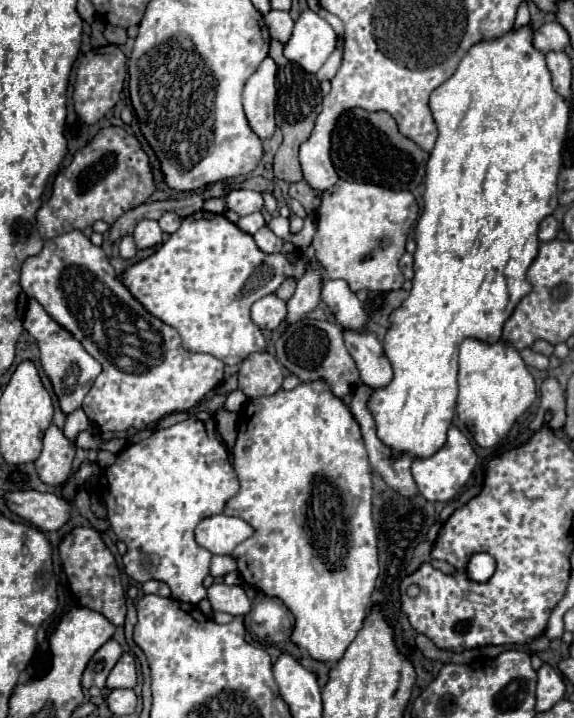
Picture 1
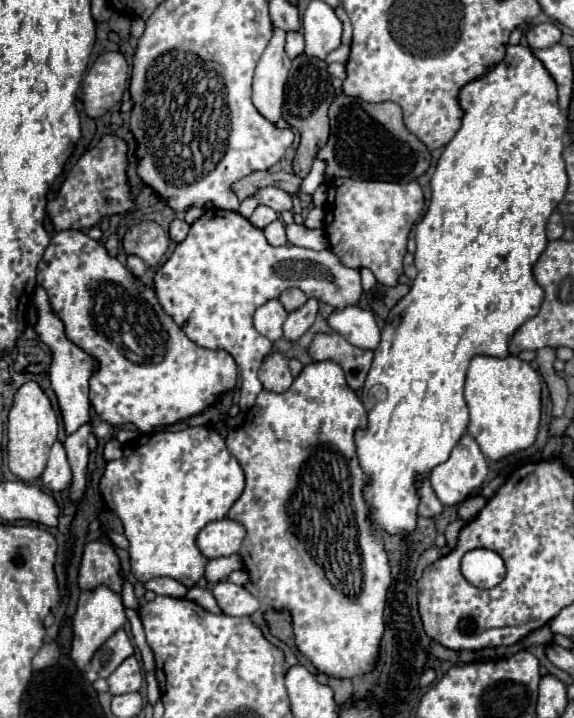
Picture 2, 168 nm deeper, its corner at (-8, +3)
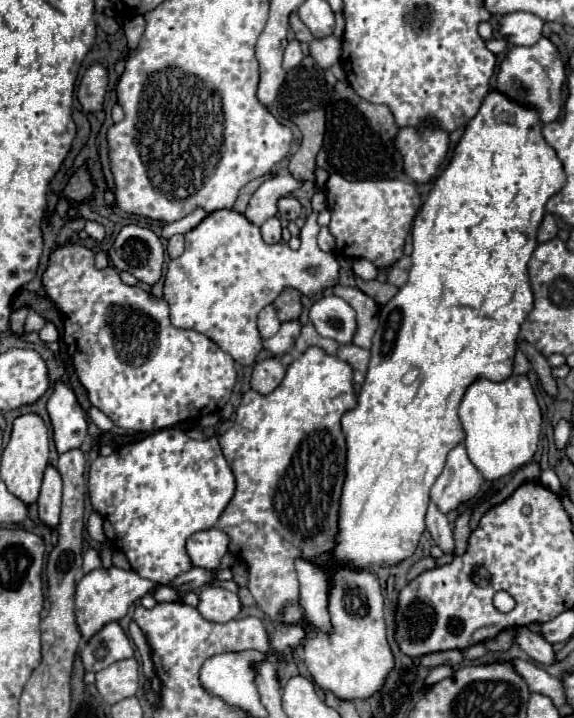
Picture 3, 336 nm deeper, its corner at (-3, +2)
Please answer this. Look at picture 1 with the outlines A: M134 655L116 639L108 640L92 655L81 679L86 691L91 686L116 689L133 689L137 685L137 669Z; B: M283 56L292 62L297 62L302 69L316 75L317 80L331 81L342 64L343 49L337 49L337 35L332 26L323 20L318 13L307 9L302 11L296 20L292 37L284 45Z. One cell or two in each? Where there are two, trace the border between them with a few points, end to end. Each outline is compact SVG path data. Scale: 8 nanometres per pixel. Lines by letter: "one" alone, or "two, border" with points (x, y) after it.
A: two, border (125, 649), (109, 671), (105, 679), (105, 686)
B: two, border (336, 49), (327, 57), (316, 74)

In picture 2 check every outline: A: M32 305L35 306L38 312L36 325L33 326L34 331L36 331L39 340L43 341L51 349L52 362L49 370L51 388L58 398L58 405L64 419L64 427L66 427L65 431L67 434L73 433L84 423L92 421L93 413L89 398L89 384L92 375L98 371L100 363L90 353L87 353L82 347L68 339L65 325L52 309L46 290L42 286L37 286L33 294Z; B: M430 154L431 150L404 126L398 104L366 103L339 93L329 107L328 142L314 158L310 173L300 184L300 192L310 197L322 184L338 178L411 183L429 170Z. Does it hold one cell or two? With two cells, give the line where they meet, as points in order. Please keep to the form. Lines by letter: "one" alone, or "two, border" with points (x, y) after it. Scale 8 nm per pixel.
A: one
B: two, border (316, 156), (326, 162), (326, 176), (328, 180)

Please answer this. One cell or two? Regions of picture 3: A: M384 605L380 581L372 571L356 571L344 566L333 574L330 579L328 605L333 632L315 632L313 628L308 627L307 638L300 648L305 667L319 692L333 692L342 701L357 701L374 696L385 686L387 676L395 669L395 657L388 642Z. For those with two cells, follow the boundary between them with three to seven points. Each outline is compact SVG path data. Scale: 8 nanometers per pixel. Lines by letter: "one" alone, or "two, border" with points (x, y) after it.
A: one

